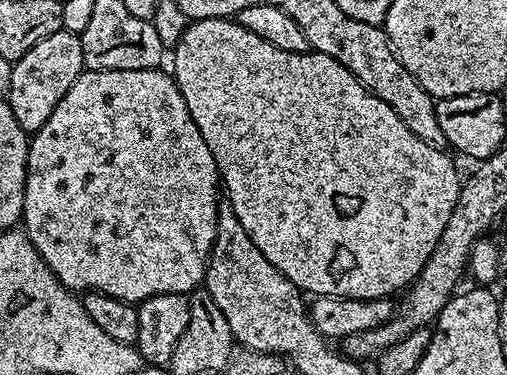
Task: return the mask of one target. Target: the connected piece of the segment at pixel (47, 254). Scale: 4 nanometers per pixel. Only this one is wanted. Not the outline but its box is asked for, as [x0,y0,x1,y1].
[22,68,218,306]

